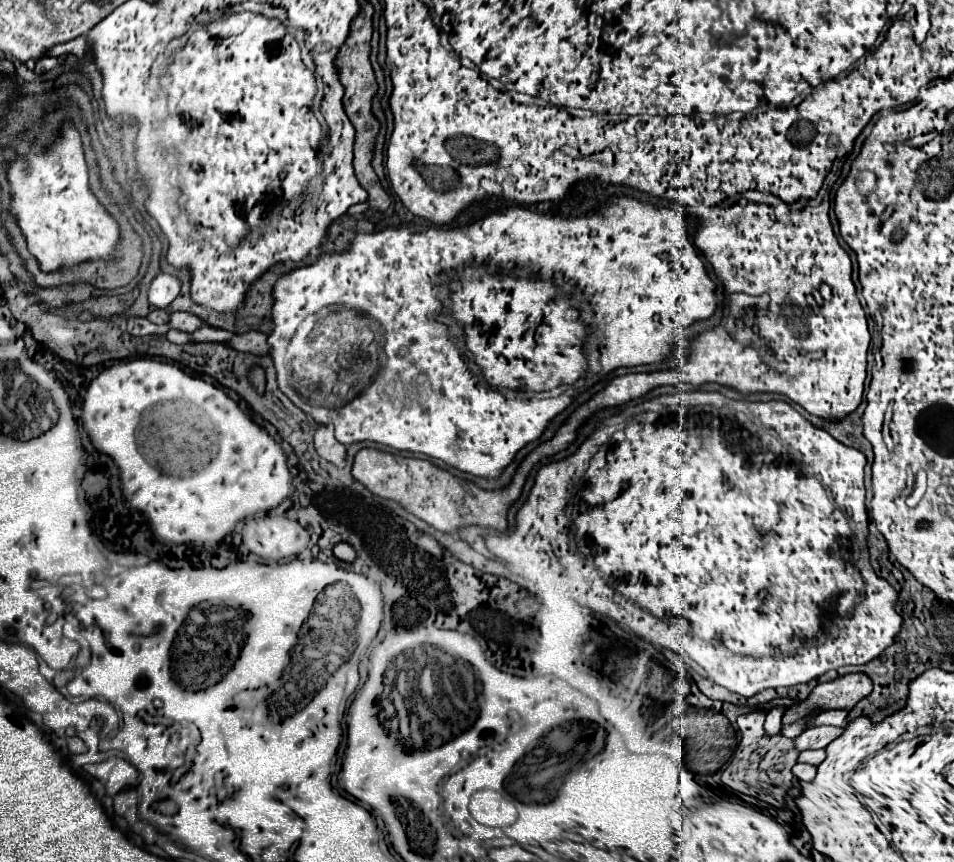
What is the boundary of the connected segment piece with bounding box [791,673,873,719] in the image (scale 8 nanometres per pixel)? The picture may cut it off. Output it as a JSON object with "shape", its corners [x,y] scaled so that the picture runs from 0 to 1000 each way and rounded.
{"shape":[[[892,781],[867,792],[858,792],[842,814],[829,819],[829,825],[843,833],[854,820],[863,823],[894,823],[900,811],[911,806],[915,792],[907,781]]]}

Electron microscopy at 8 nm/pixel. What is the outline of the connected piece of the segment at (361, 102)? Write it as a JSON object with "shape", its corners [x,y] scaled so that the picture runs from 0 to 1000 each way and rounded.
{"shape":[[[378,1],[376,3],[378,13],[374,15],[374,20],[368,24],[368,36],[366,36],[366,43],[364,48],[355,55],[355,61],[353,61],[353,85],[357,87],[357,96],[362,101],[362,110],[360,110],[360,124],[362,124],[362,131],[366,133],[370,147],[372,147],[372,203],[374,203],[374,210],[378,212],[378,217],[385,222],[385,235],[391,240],[391,242],[397,242],[397,245],[404,245],[410,235],[408,226],[401,222],[391,194],[389,194],[389,175],[391,175],[391,164],[395,159],[395,150],[397,150],[397,143],[395,138],[391,138],[391,131],[389,131],[389,115],[391,110],[395,108],[395,96],[393,96],[393,87],[391,87],[391,80],[389,80],[389,73],[387,73],[387,59],[389,59],[389,38],[391,38],[391,31],[389,31],[389,13],[385,10],[385,6]]]}

